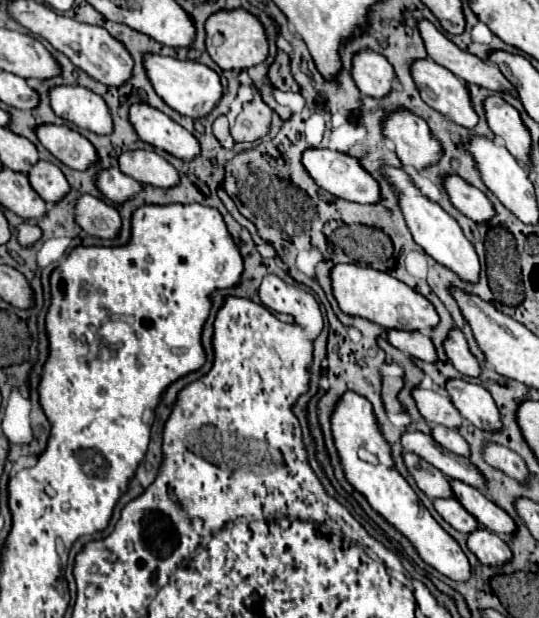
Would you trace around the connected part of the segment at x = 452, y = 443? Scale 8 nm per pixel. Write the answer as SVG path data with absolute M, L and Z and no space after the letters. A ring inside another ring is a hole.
M435 425L435 427L431 429L431 437L433 437L441 447L445 447L445 449L451 451L451 453L469 455L469 447L467 447L467 443L463 441L463 437L457 433L457 429L449 429L449 427L443 427L443 425Z

